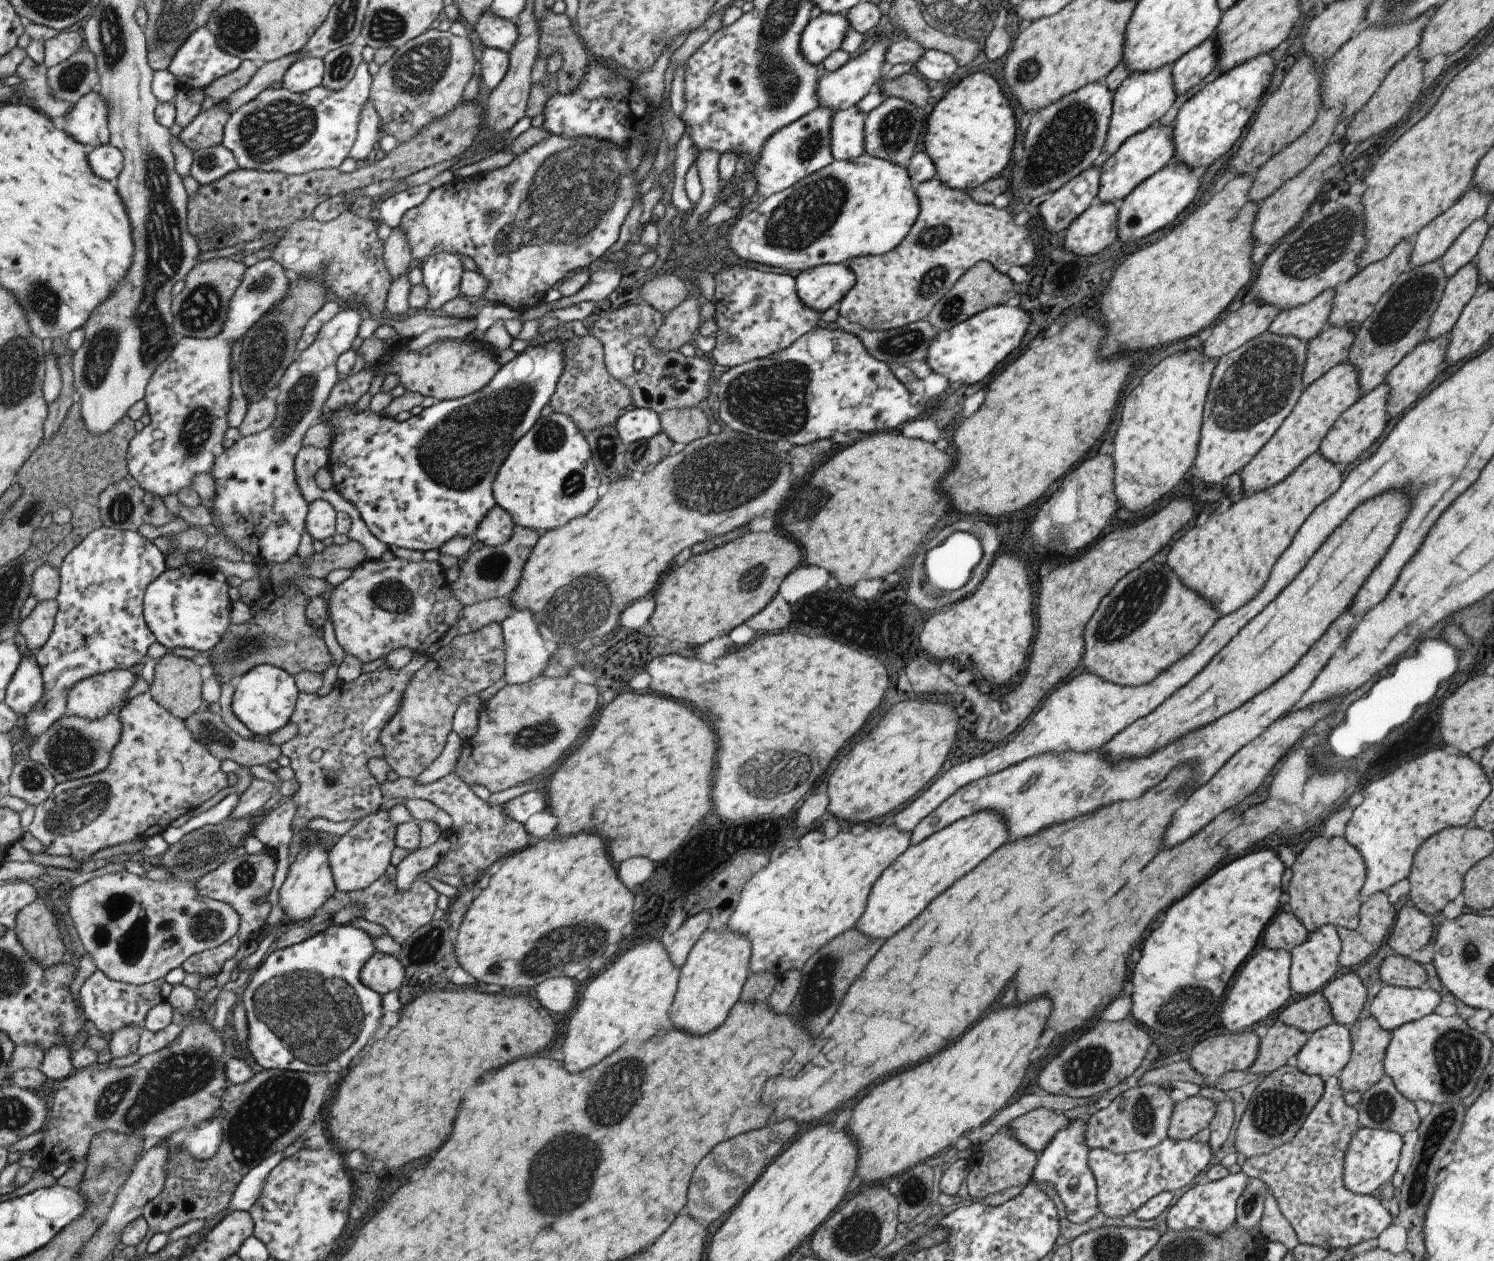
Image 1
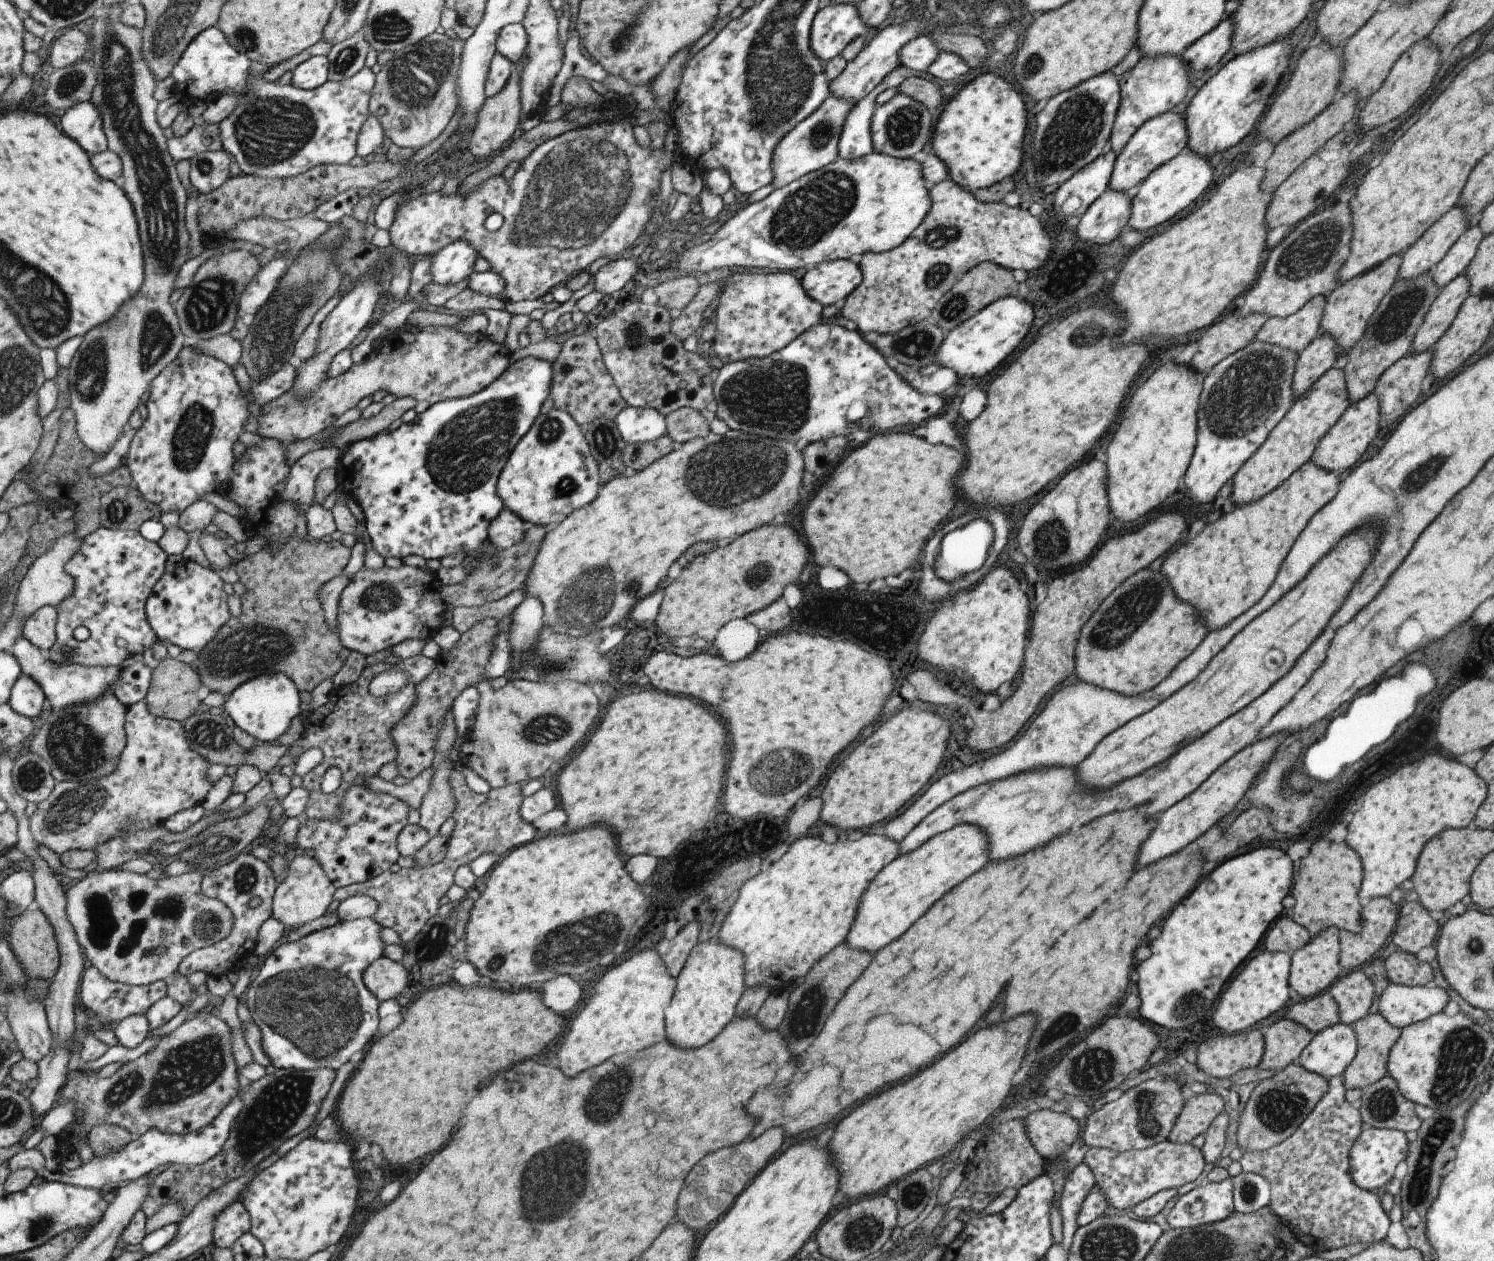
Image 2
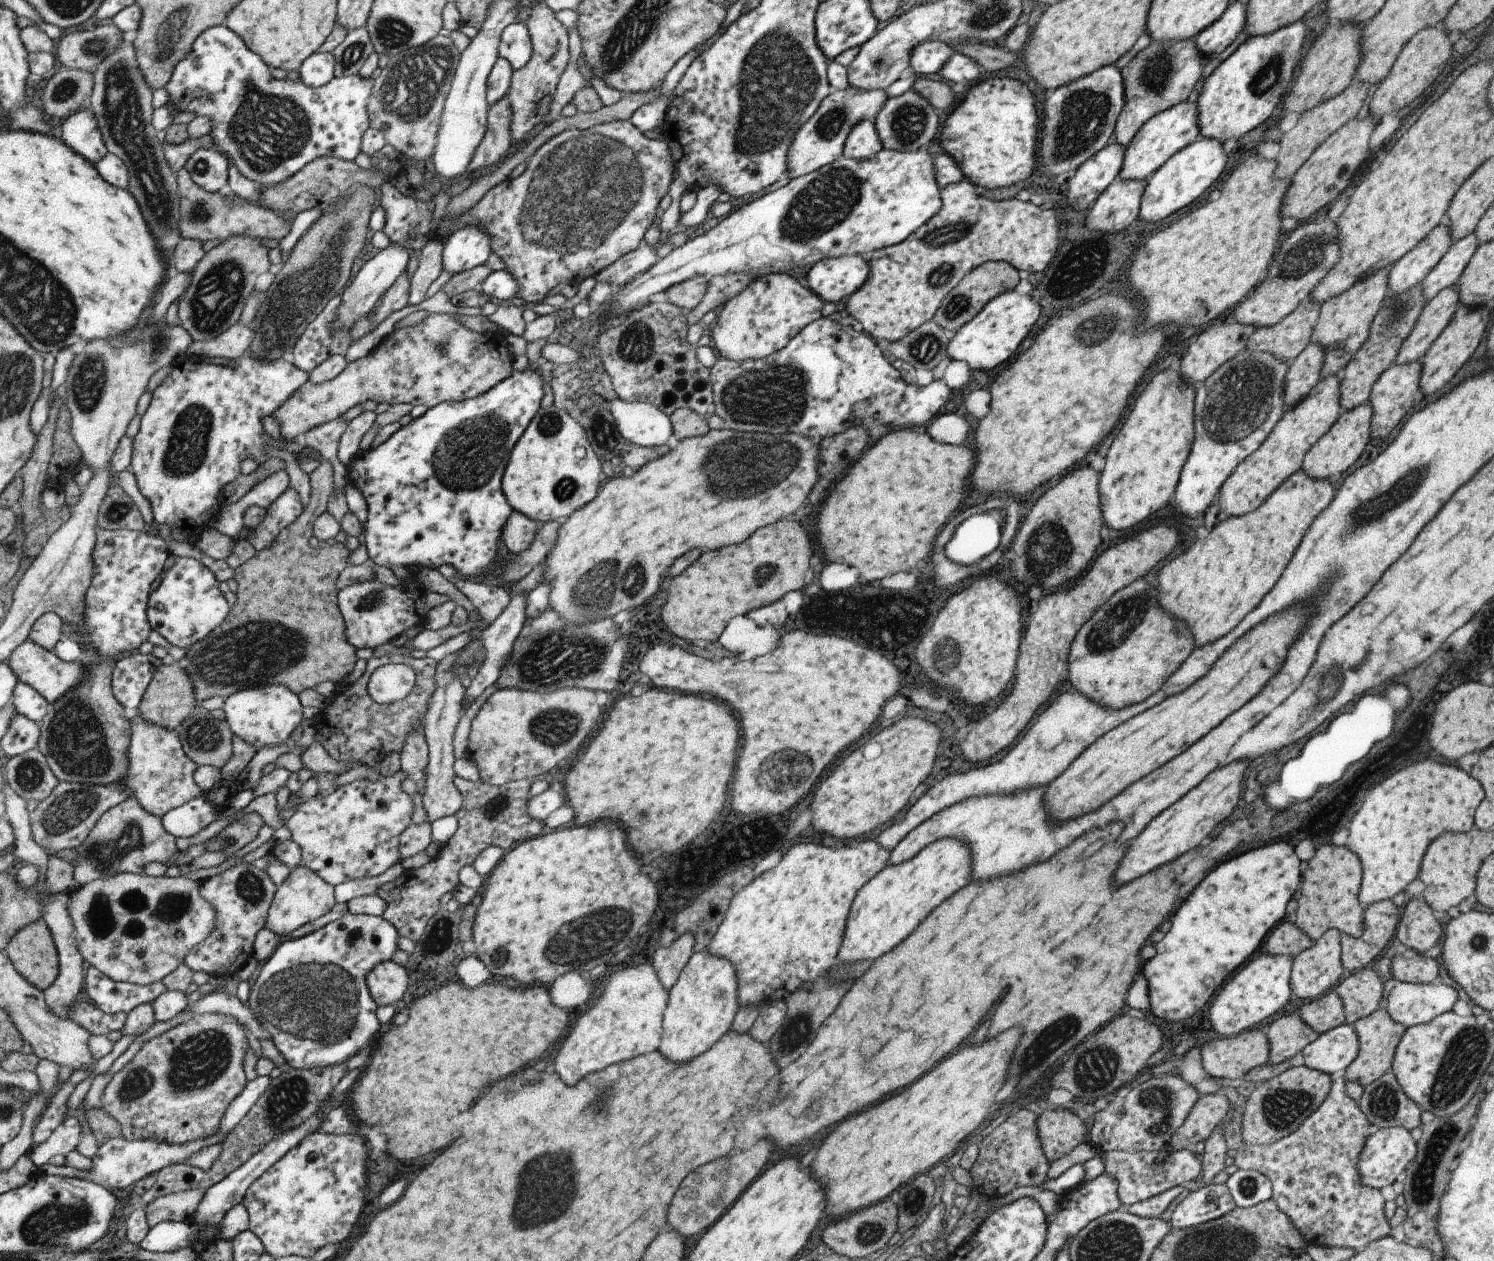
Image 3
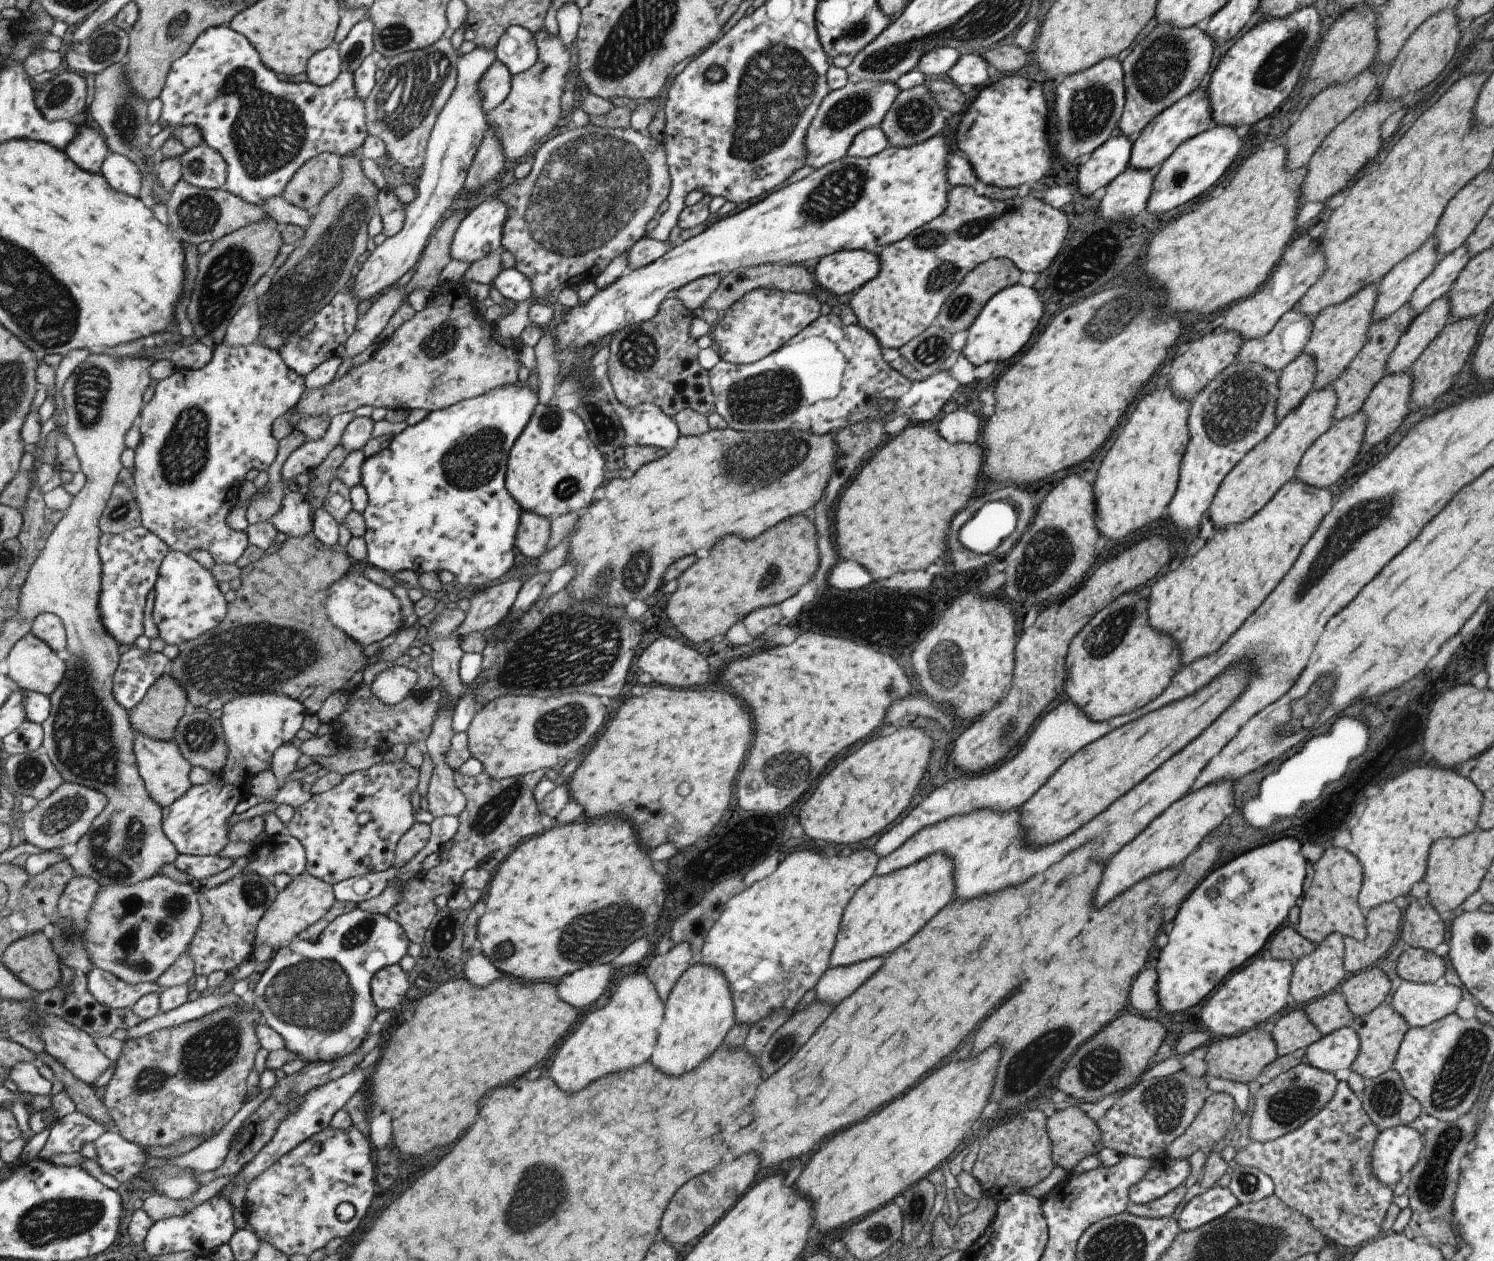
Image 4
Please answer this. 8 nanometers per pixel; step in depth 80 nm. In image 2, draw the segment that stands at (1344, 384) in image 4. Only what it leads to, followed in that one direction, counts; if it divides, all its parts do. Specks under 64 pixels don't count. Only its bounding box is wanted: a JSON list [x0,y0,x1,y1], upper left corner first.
[1340,270,1439,403]

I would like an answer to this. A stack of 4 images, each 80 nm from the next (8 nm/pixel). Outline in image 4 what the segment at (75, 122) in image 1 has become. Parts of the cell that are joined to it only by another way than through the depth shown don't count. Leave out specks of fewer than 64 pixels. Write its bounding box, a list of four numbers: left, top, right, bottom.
[66,123,110,173]

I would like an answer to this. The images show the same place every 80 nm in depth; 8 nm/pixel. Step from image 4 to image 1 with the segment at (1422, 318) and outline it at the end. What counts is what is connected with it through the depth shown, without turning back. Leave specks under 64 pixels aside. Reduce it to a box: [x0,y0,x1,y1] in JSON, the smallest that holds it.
[1422,260,1478,340]

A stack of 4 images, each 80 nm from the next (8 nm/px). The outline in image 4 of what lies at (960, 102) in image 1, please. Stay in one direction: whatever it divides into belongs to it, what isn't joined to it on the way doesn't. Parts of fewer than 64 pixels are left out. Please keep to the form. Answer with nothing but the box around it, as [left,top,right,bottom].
[954,76,1053,188]

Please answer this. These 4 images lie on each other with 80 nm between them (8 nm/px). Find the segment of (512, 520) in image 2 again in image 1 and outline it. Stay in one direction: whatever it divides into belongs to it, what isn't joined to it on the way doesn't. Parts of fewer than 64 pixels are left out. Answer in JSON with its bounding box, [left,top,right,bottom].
[474,505,515,546]

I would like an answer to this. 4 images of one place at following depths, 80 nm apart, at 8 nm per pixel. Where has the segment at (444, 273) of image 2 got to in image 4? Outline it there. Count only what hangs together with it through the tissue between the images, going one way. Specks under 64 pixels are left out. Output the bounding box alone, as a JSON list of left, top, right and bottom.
[449,194,506,264]

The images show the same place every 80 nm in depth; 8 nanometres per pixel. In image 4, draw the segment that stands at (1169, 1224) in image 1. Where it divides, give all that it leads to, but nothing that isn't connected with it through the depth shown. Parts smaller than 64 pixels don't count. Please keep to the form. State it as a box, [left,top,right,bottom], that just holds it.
[1176,1186,1238,1232]

